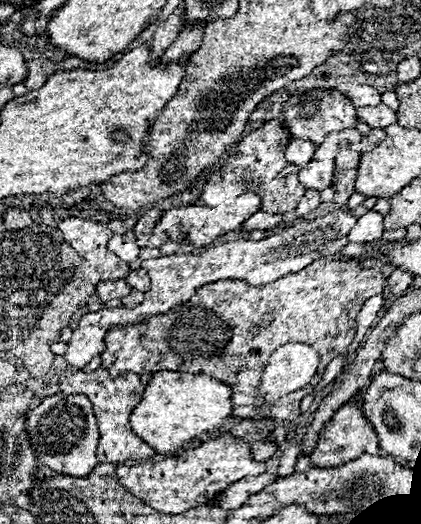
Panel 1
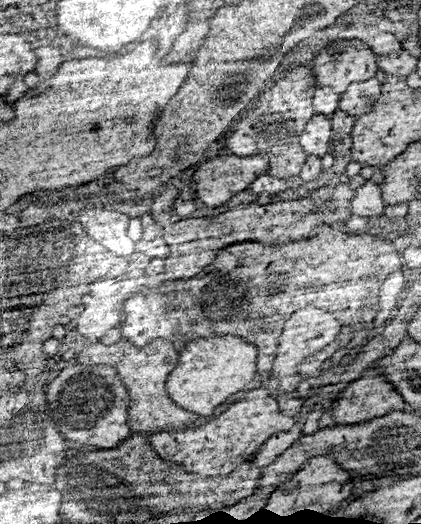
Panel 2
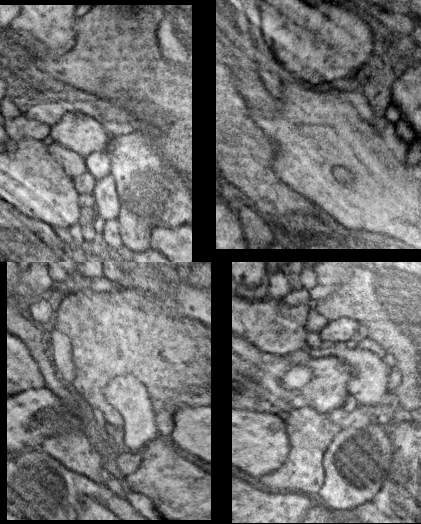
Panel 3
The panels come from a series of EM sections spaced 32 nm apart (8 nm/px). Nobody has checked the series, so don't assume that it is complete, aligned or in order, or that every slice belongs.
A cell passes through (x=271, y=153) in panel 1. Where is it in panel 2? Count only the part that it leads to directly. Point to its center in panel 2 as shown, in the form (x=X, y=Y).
(x=272, y=128)

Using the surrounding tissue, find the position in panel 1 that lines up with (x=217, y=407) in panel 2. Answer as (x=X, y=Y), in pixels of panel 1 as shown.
(x=178, y=445)

